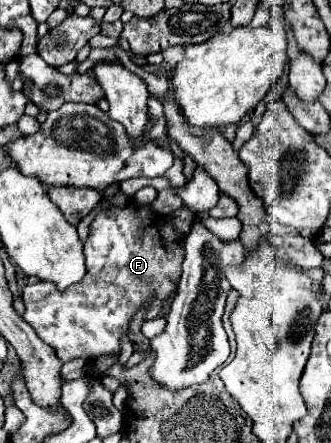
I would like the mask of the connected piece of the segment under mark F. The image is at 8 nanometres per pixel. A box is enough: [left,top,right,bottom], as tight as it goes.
[21,199,185,361]

